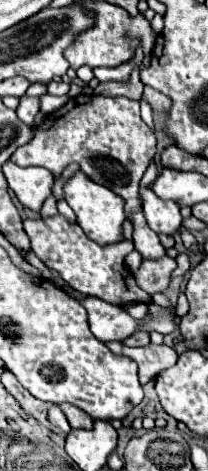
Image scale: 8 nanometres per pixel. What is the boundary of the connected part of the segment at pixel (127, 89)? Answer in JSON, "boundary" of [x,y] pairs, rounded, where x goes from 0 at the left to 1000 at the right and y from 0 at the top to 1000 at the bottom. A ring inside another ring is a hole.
{"boundary":[[[663,142],[635,151],[625,159],[625,172],[615,176],[481,176],[452,197],[462,202],[587,202],[587,206],[615,206],[615,210],[673,210],[683,206],[683,172],[673,172],[673,159],[663,159]]]}

